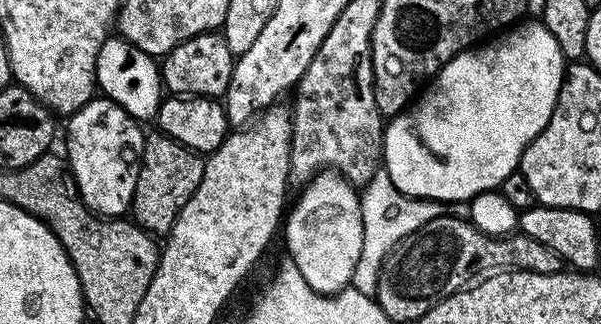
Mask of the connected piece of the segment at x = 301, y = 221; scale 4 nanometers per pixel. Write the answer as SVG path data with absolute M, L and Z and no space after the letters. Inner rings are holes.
M333 170L319 172L299 192L298 201L289 205L284 216L288 259L296 264L312 290L333 296L342 288L351 287L356 262L360 262L360 246L364 242L362 201L355 185Z

